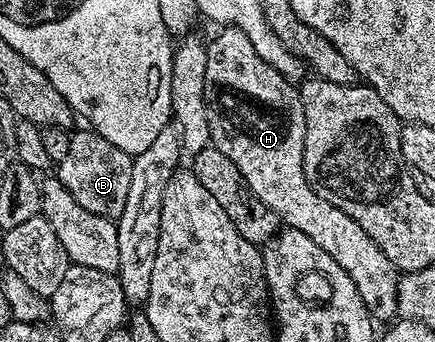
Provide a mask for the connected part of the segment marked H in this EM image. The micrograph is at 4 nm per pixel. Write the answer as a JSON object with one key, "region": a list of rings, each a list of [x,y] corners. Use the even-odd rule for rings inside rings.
{"region":[[[225,27],[219,33],[207,45],[205,76],[212,148],[227,155],[239,167],[241,178],[254,198],[275,211],[282,226],[307,235],[339,263],[355,283],[374,322],[392,322],[399,313],[398,269],[351,215],[327,203],[307,183],[303,169],[305,116],[300,88],[264,62],[243,31]]]}

